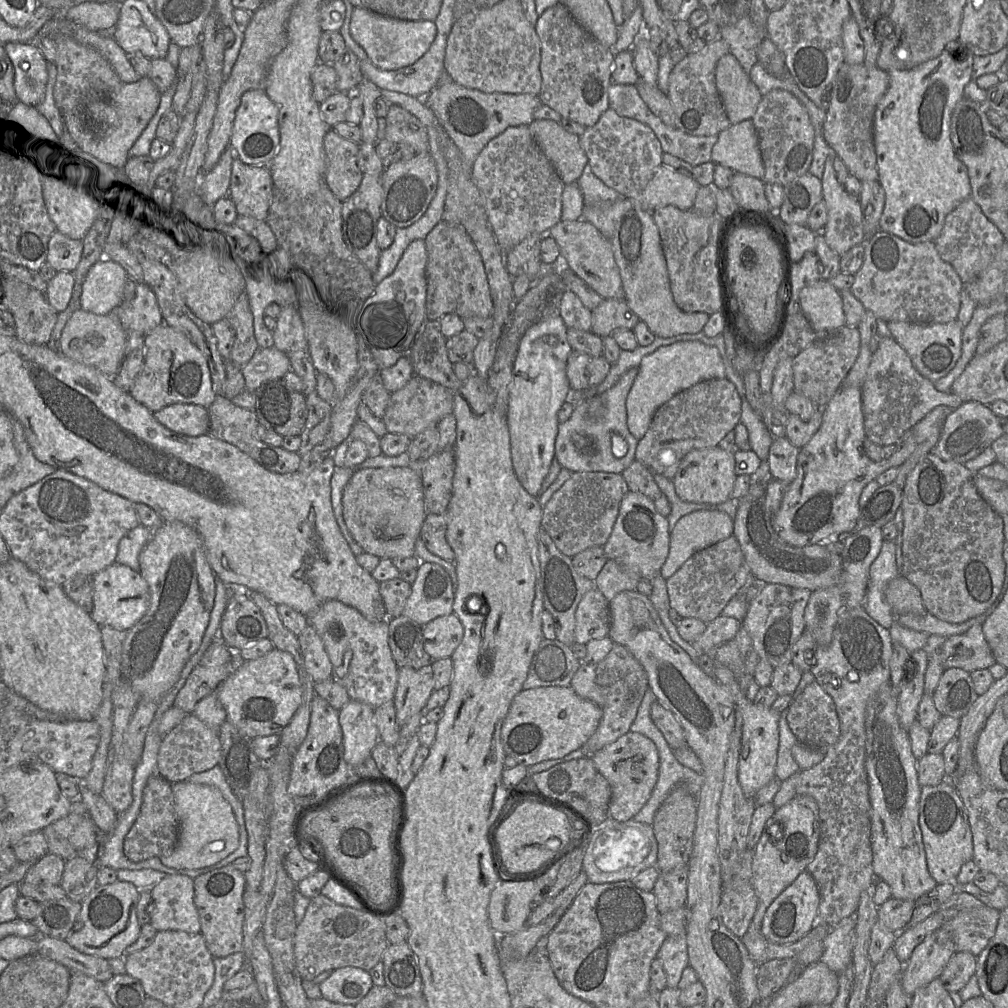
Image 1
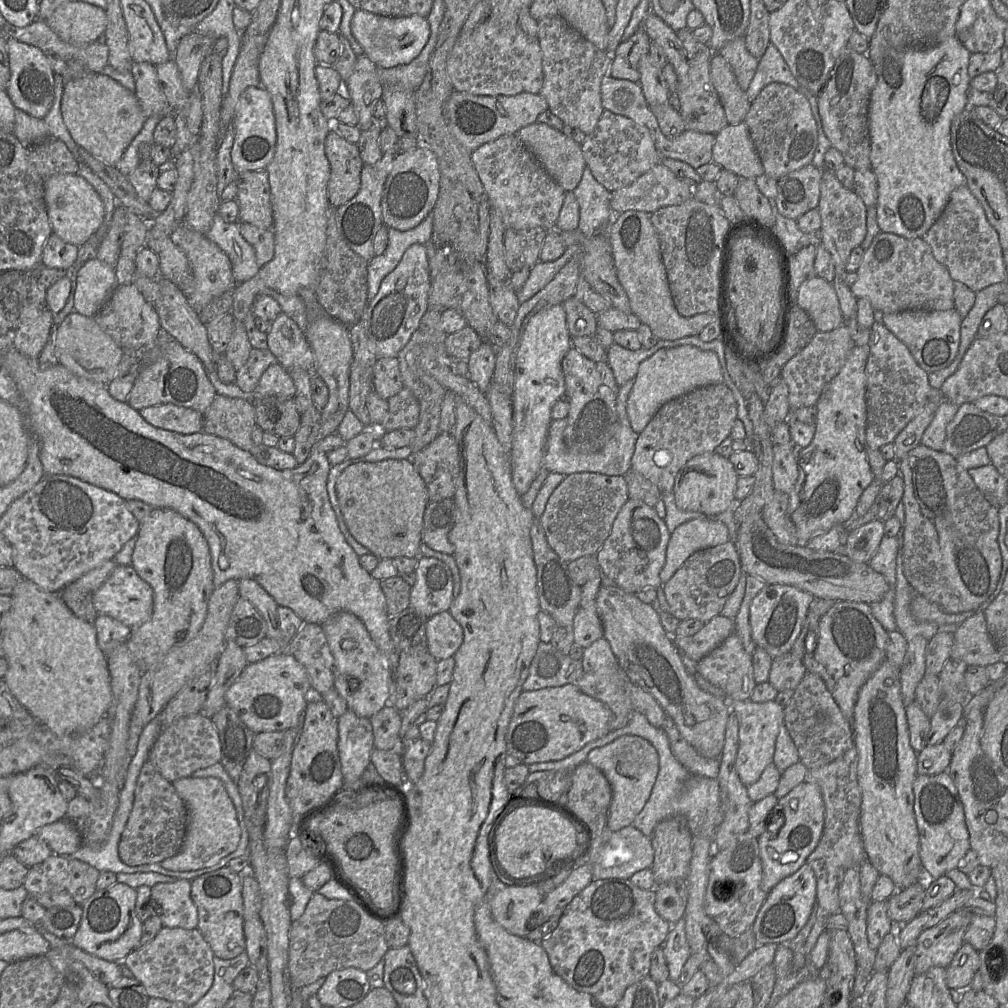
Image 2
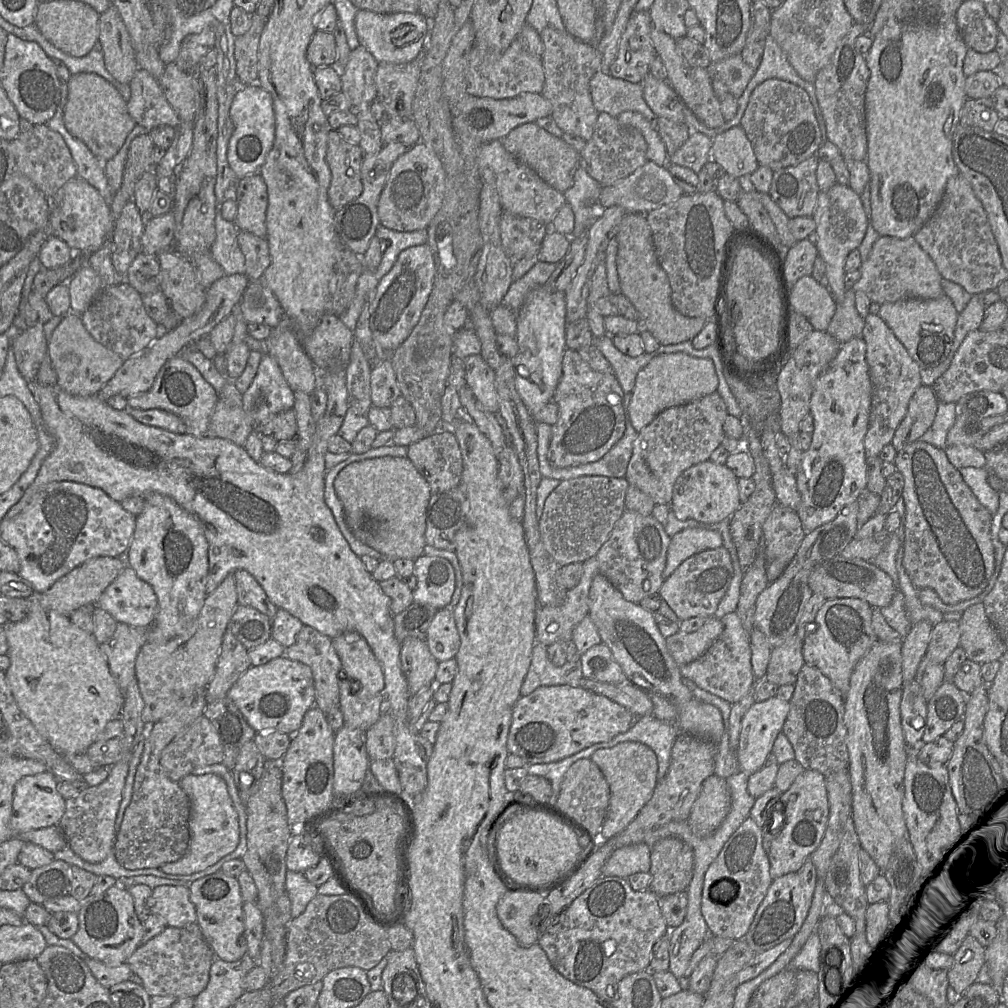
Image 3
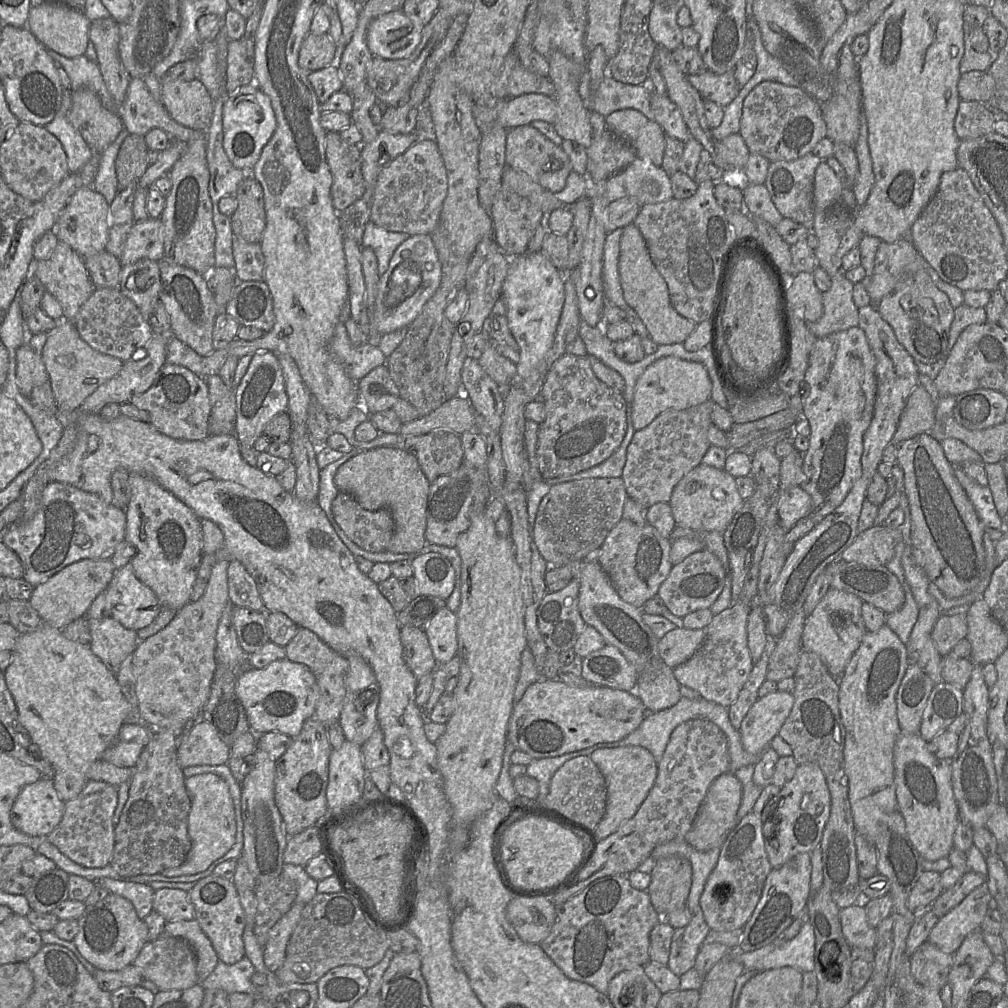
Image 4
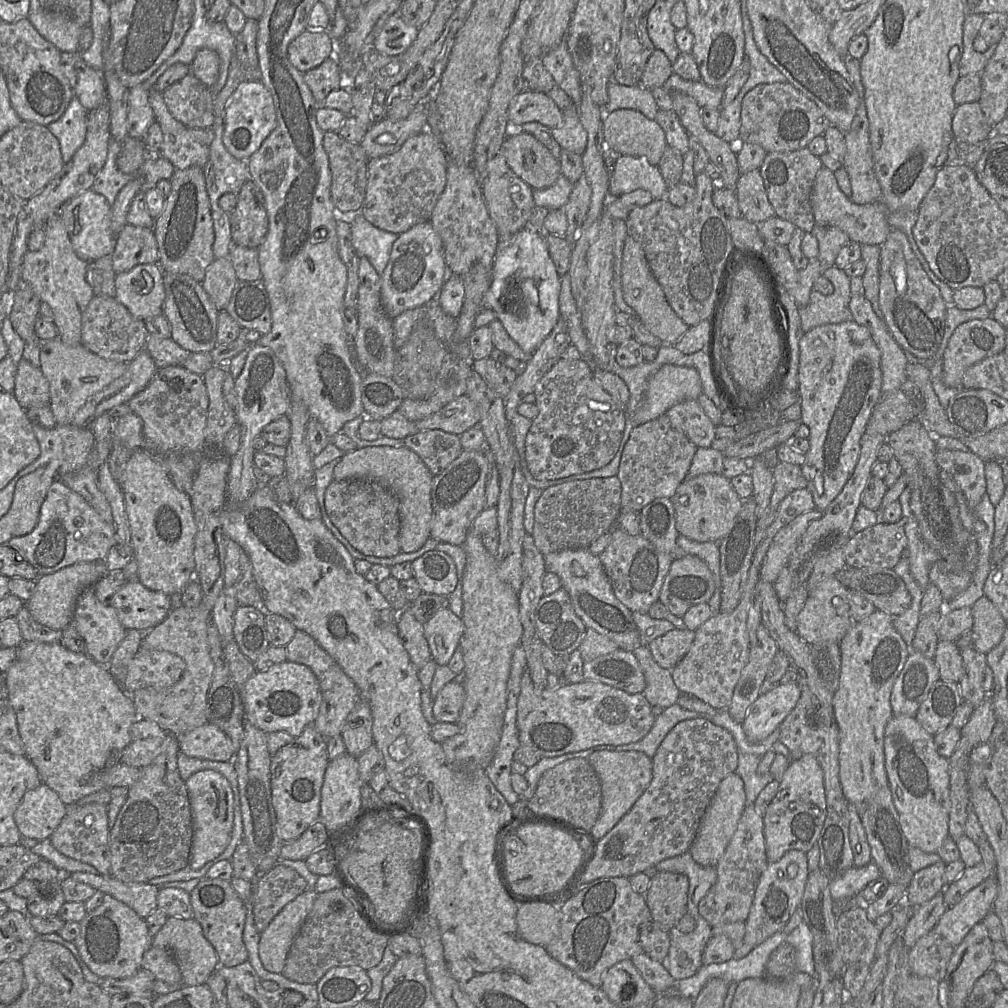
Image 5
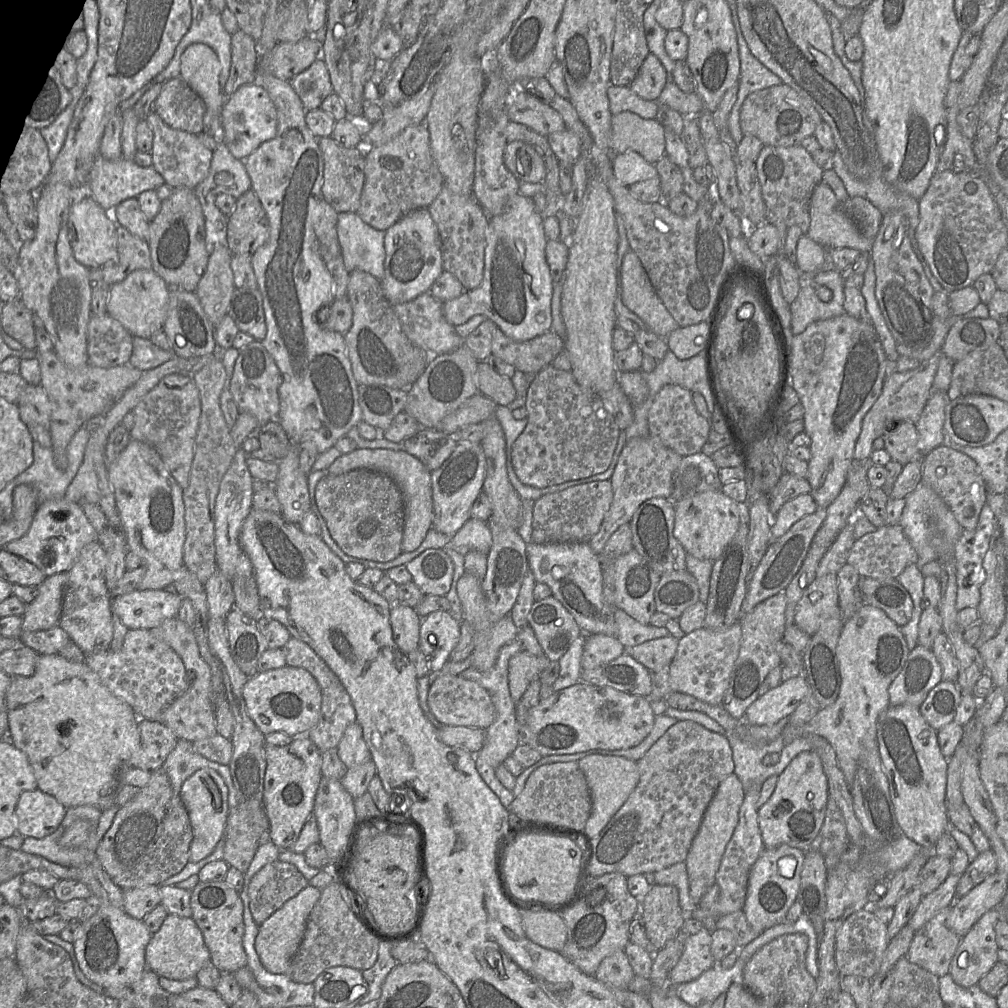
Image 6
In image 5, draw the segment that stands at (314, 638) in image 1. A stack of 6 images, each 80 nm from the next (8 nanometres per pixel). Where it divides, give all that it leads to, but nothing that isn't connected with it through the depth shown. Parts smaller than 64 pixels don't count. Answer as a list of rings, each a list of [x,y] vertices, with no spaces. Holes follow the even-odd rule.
[[[297,630],[285,648],[288,661],[308,666],[318,680],[321,704],[313,722],[314,728],[325,739],[341,734],[345,720],[359,698],[358,688],[339,664],[309,634]]]

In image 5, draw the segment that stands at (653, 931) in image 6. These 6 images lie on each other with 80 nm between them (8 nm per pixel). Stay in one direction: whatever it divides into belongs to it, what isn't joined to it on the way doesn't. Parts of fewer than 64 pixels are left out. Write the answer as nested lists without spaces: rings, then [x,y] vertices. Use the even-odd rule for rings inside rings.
[[[658,872],[650,880],[645,893],[651,920],[671,932],[687,913],[689,880],[684,874]]]

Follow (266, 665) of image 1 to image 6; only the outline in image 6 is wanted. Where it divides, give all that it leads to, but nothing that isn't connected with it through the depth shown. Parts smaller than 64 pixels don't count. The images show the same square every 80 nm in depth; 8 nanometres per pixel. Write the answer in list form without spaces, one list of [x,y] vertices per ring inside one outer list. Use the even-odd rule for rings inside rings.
[[[289,665],[258,672],[249,678],[243,697],[249,717],[264,735],[284,732],[295,736],[308,732],[318,721],[322,701],[320,687],[313,675],[304,668]]]

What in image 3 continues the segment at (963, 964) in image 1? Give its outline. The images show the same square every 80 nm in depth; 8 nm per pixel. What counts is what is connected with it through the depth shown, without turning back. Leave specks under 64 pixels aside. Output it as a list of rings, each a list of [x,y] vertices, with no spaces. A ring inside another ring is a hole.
[[[968,936],[952,958],[948,984],[962,995],[976,982],[980,969],[985,965],[985,949],[977,940]]]

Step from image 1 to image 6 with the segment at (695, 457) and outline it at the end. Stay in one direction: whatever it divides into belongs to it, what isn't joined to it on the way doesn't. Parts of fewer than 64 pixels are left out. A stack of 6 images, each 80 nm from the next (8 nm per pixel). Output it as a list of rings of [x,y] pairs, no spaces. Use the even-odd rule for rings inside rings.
[[[721,490],[697,493],[674,503],[673,535],[687,554],[701,560],[718,559],[734,537],[739,524],[748,522],[747,502],[736,502]]]

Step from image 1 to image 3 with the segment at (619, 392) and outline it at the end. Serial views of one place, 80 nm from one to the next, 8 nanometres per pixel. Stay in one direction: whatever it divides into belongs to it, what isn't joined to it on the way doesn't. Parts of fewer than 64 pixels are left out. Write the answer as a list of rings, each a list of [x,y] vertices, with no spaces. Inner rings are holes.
[[[632,392],[624,394],[623,397],[625,416],[625,432],[623,436],[601,459],[596,462],[567,468],[552,466],[547,455],[551,440],[552,425],[547,423],[536,423],[538,464],[542,477],[553,478],[559,481],[590,475],[625,478],[627,467],[632,455],[633,443],[638,435],[630,421],[628,409],[631,397]]]

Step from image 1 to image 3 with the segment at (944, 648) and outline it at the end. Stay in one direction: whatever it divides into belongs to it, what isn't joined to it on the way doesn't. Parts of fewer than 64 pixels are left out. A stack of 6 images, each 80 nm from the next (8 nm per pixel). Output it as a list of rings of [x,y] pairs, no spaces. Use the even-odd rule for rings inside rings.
[[[983,603],[970,606],[963,612],[960,627],[960,643],[967,659],[980,665],[998,661],[1007,649],[989,621]]]

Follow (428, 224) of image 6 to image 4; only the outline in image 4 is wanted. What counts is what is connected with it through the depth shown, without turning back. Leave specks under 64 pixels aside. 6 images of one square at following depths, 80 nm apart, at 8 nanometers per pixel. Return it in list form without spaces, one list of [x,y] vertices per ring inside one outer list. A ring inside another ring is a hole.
[[[430,234],[410,235],[395,250],[387,271],[380,277],[374,305],[374,330],[383,335],[408,328],[437,290],[440,280],[441,264]]]

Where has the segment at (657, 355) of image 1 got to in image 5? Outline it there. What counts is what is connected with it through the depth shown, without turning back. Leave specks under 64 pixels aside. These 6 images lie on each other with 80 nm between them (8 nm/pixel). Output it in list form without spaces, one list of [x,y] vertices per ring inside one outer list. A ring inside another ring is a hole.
[[[663,365],[649,380],[640,406],[632,418],[633,427],[651,421],[685,400],[697,400],[702,385],[696,369]]]

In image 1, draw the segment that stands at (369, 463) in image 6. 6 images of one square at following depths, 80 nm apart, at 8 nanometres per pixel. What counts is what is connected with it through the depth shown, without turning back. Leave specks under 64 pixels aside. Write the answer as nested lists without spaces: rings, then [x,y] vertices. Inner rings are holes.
[[[411,467],[364,468],[355,472],[342,494],[343,517],[353,539],[369,554],[380,559],[415,556],[415,542],[420,537],[426,516],[424,487],[420,474]]]

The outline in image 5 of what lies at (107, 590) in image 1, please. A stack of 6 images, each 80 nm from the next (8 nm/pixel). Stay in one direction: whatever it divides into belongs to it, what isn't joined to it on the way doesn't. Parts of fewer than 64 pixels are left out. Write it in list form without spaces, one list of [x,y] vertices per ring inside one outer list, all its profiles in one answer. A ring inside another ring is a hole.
[[[134,558],[121,571],[127,581],[108,601],[121,625],[135,630],[156,627],[171,611],[170,596],[150,590],[139,582]]]

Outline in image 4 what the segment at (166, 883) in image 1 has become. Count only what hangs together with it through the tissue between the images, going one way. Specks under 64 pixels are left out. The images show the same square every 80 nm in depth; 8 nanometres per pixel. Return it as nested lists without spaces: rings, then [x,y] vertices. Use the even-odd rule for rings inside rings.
[[[163,888],[156,890],[152,911],[162,915],[166,922],[195,919],[195,910],[189,899],[189,893],[181,889]]]

